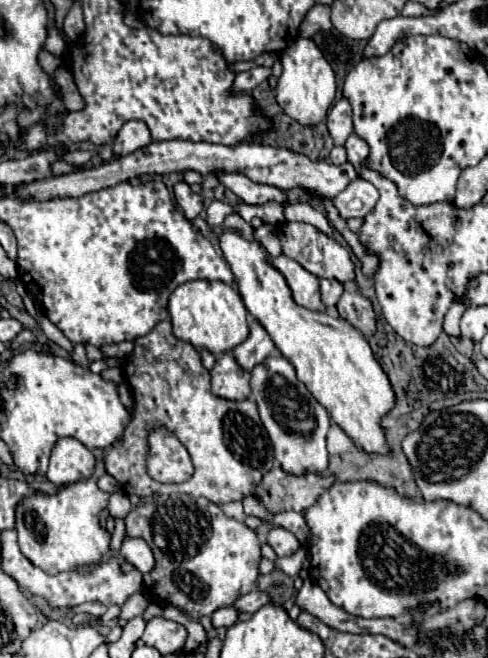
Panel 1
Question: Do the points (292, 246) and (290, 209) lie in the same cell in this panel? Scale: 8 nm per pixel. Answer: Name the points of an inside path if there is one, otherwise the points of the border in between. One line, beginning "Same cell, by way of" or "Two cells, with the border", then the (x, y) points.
Two cells, with the border (286, 221), (306, 222), (318, 228), (328, 237), (335, 237)

